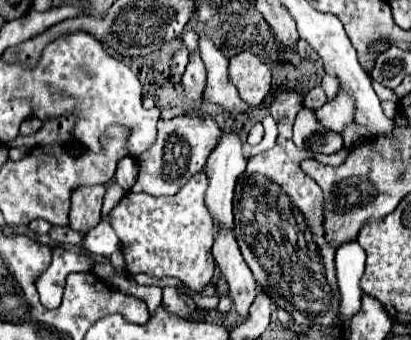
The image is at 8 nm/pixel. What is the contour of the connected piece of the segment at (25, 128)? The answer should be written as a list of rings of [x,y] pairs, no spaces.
[[[36,117],[25,120],[20,126],[20,135],[30,135],[36,133],[42,127],[42,121]]]

